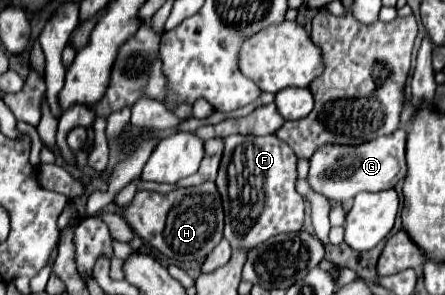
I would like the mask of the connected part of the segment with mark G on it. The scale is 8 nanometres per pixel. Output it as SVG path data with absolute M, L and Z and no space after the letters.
M403 128L389 136L375 138L361 146L325 146L319 148L309 160L311 170L307 182L319 194L335 202L349 202L359 192L379 192L395 188L399 180L407 176L405 164L405 136Z

